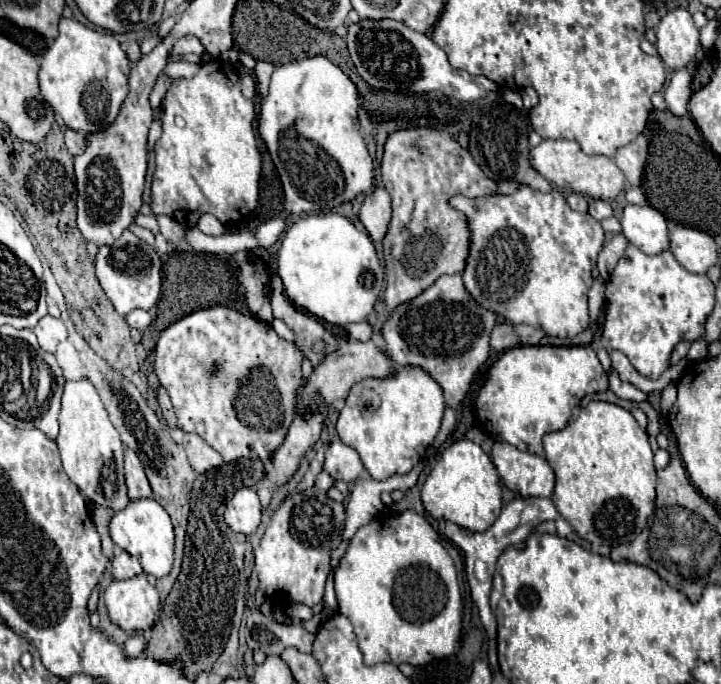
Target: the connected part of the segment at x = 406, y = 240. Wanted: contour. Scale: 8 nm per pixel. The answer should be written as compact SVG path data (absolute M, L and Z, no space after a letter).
M430 127L404 129L388 137L384 147L384 159L382 159L382 183L392 197L392 223L382 241L386 275L388 275L384 303L390 315L398 305L412 301L422 291L426 291L440 275L464 271L466 251L470 249L470 229L466 217L460 211L448 207L448 199L458 193L466 197L492 195L496 193L496 183L486 179L486 175L482 175L482 169L474 163L472 155L466 149L462 149L450 133L430 129Z

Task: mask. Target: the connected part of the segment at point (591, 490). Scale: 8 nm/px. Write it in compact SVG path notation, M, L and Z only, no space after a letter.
M590 401L576 419L572 419L562 431L544 435L544 453L550 467L556 471L556 495L552 501L558 513L570 523L570 527L594 547L598 545L622 545L634 541L646 527L648 517L654 511L656 499L656 469L654 453L650 449L648 433L636 423L630 411L604 403Z

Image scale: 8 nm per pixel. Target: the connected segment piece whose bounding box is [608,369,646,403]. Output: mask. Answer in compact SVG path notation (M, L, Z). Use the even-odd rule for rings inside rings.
M612 369L610 373L608 373L608 377L610 377L610 389L616 393L616 397L620 397L620 399L630 399L630 401L646 401L646 393L642 393L642 391L638 391L634 385L630 385L630 383L624 383L624 381L620 381L620 377L618 377L618 373Z

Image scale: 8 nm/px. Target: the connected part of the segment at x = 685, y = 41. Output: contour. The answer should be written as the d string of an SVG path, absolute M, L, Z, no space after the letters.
M684 7L670 9L660 19L656 35L658 35L656 41L658 53L670 69L686 67L700 47L698 29L692 21L692 15Z

